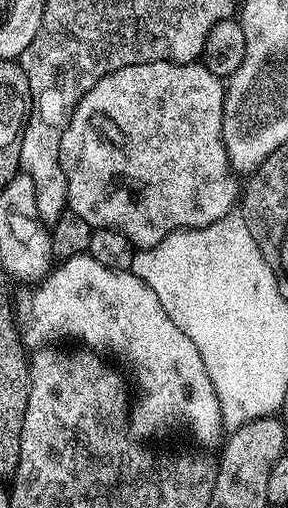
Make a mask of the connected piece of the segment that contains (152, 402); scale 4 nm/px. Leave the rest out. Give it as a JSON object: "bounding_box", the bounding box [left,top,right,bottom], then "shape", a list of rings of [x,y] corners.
{"bounding_box":[19,253,222,443],"shape":[[[86,253],[54,266],[34,287],[37,288],[30,293],[29,308],[25,311],[25,325],[23,321],[19,331],[24,346],[41,349],[46,345],[60,344],[57,343],[60,339],[78,339],[82,348],[101,357],[126,363],[138,387],[129,416],[129,426],[138,440],[149,441],[145,439],[152,435],[161,439],[164,435],[175,434],[176,431],[186,431],[201,443],[213,443],[217,438],[222,438],[219,397],[215,393],[215,385],[211,385],[211,377],[203,365],[203,357],[199,357],[199,349],[195,349],[195,341],[191,341],[191,337],[187,337],[187,333],[183,333],[183,329],[179,329],[179,325],[175,325],[175,321],[167,317],[167,309],[159,305],[159,297],[155,297],[155,293],[151,293],[148,285],[135,277],[132,270],[107,269]]]}

